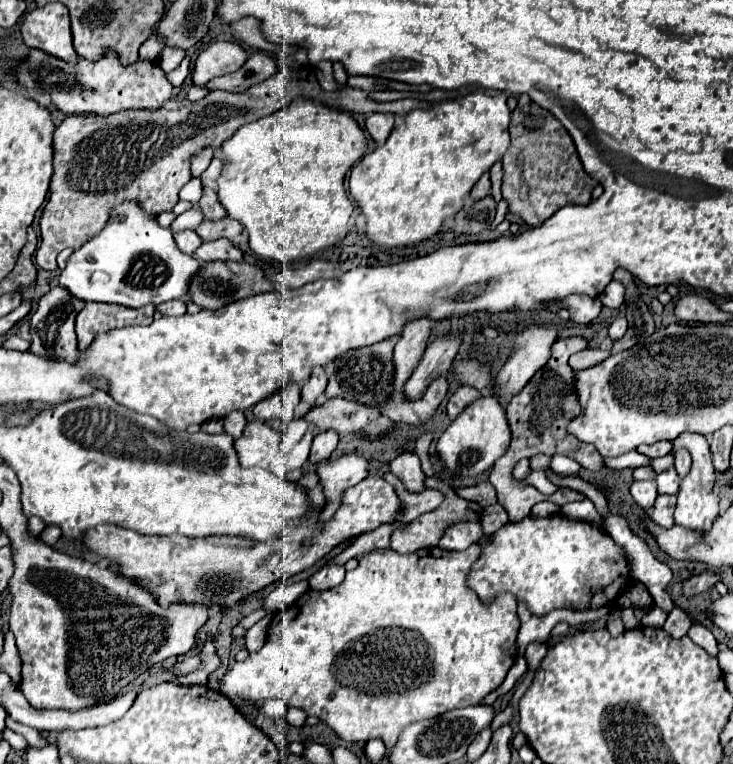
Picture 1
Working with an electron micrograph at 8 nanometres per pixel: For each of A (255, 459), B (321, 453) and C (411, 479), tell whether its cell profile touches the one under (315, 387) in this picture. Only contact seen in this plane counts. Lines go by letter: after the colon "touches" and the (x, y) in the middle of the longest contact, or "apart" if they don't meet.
A: apart
B: apart
C: apart

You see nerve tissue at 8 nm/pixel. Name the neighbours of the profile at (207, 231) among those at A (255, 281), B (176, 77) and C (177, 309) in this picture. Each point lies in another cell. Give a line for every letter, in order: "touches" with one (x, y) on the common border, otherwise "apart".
A: apart
B: apart
C: apart

